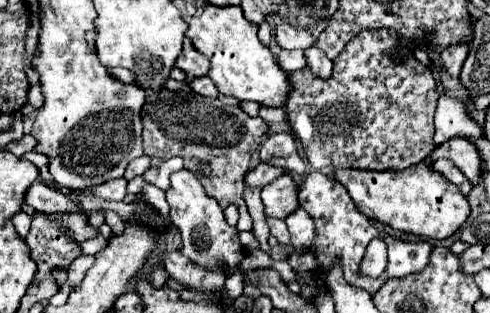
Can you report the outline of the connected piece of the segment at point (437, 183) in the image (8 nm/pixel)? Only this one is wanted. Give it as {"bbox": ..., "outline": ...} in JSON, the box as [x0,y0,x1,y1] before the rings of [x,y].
{"bbox":[335,163,471,239],"outline":[[[417,163],[405,171],[355,171],[343,169],[335,173],[335,179],[347,187],[355,207],[401,233],[411,233],[423,239],[447,239],[451,237],[471,215],[467,197],[451,183],[445,183],[441,175],[435,175],[427,163]]]}

